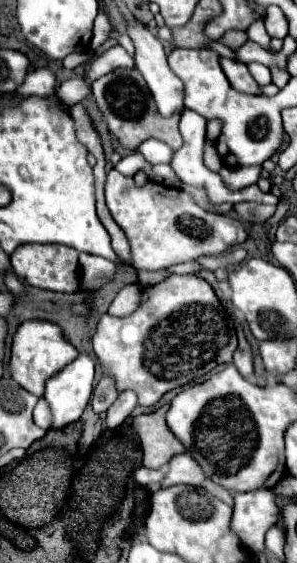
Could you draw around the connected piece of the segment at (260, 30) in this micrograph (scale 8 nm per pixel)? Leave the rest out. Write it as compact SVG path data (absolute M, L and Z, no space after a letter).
M260 18L260 21L256 21L256 23L252 23L247 30L247 35L250 37L250 40L258 43L260 47L264 47L266 51L270 51L270 53L274 53L272 51L272 47L270 47L270 35L268 35L264 21Z

